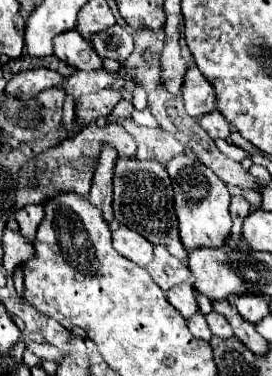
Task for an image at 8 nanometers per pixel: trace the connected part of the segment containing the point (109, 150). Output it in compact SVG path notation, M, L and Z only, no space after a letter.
M104 145L100 153L100 161L92 179L92 187L88 193L88 201L98 207L106 219L106 223L114 221L112 215L112 175L114 175L114 163L116 163L118 153L114 147Z

